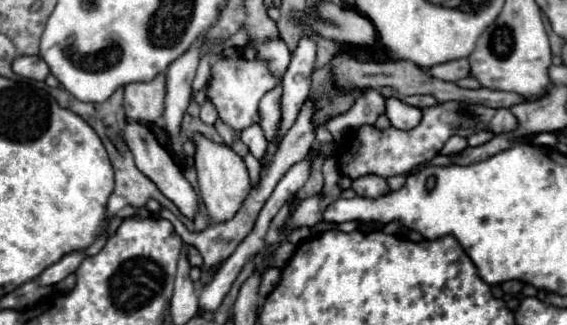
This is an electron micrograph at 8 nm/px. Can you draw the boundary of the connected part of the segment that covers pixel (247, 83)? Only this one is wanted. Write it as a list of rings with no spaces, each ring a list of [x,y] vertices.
[[[215,56],[211,60],[211,76],[207,80],[207,100],[213,102],[217,108],[219,118],[237,132],[243,132],[251,124],[261,120],[259,114],[259,100],[277,86],[279,78],[269,74],[269,62],[263,58],[247,60],[243,56]]]

